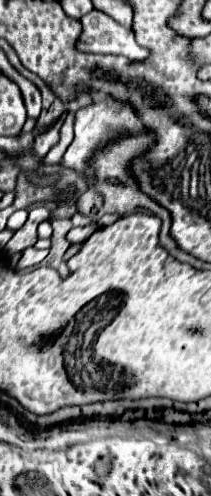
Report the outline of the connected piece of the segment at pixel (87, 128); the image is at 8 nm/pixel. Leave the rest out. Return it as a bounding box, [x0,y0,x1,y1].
[62,98,148,184]

